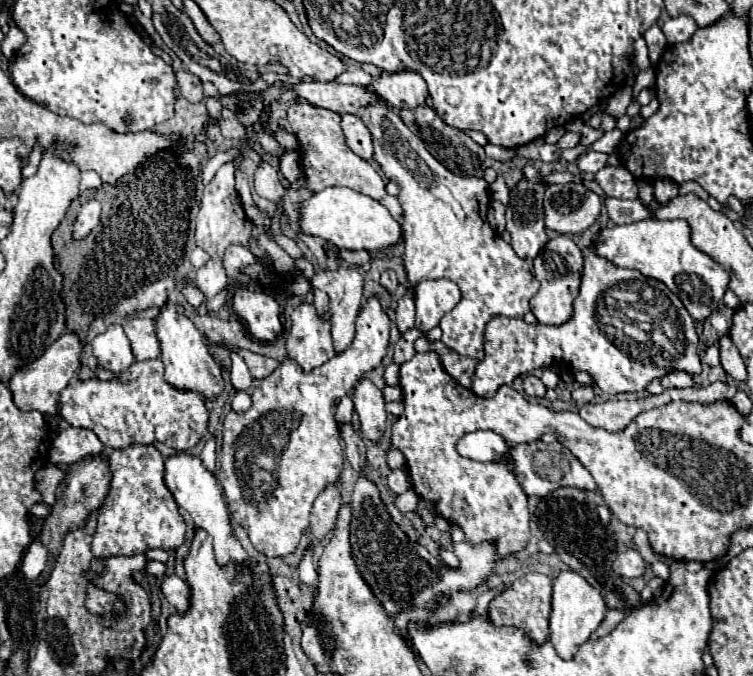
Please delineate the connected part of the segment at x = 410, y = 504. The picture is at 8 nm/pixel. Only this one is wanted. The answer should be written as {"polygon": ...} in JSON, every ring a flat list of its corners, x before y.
{"polygon":[[410,487,406,493,402,493,402,495,396,497,396,507,398,507,402,513,406,513,406,511,414,511,418,499,420,499,420,497,414,495,414,489]]}

